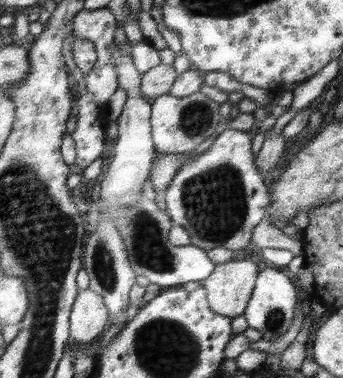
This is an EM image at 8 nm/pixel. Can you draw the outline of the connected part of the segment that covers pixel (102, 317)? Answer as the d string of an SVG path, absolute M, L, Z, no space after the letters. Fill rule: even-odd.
M86 289L79 293L71 314L71 337L76 342L94 340L108 324L108 311L103 296Z

